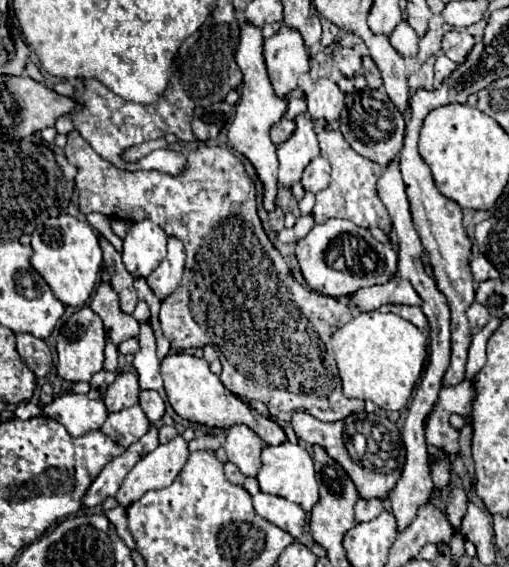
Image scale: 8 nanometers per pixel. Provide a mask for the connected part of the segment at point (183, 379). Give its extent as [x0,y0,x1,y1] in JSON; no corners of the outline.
[160,352,286,444]

